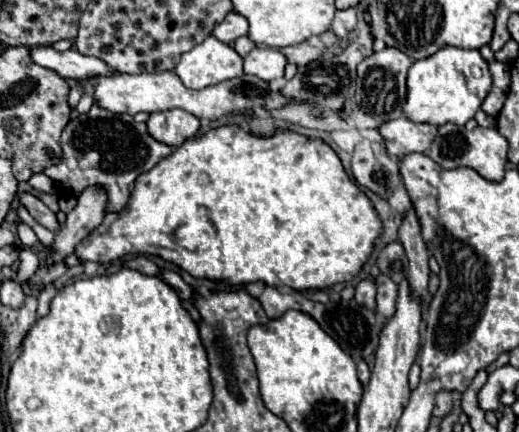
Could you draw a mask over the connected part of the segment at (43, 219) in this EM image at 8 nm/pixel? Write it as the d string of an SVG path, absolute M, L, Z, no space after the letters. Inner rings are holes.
M19 194L23 206L29 210L29 214L45 228L49 228L51 232L57 232L59 230L59 222L57 222L57 216L33 194Z

